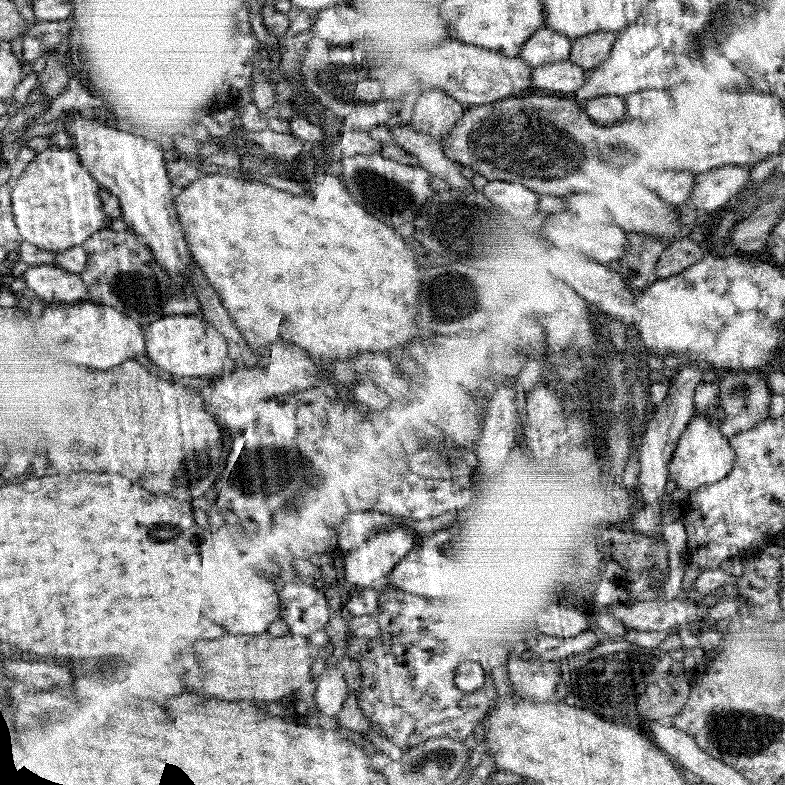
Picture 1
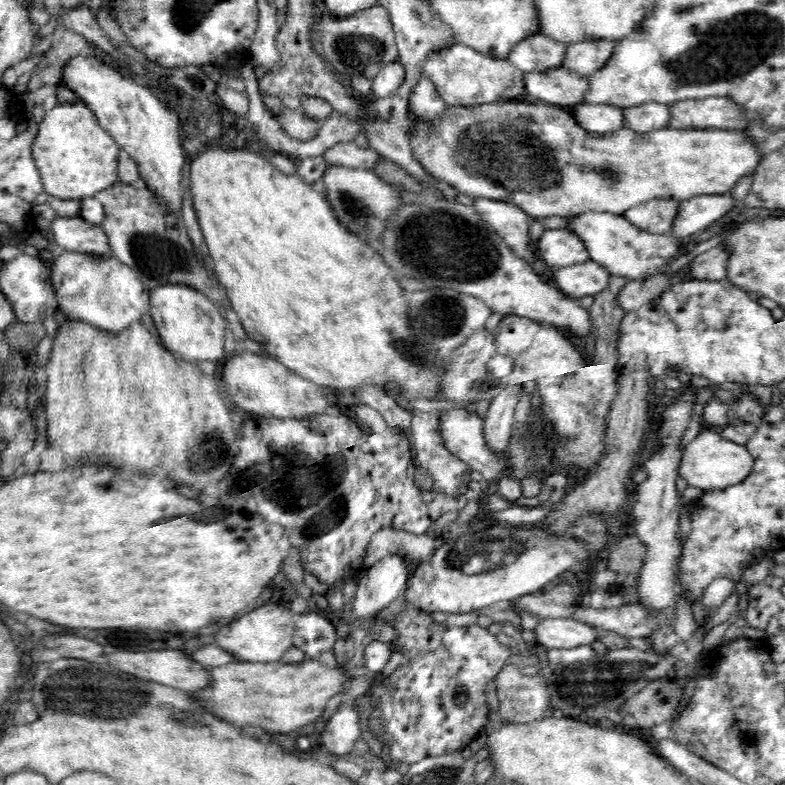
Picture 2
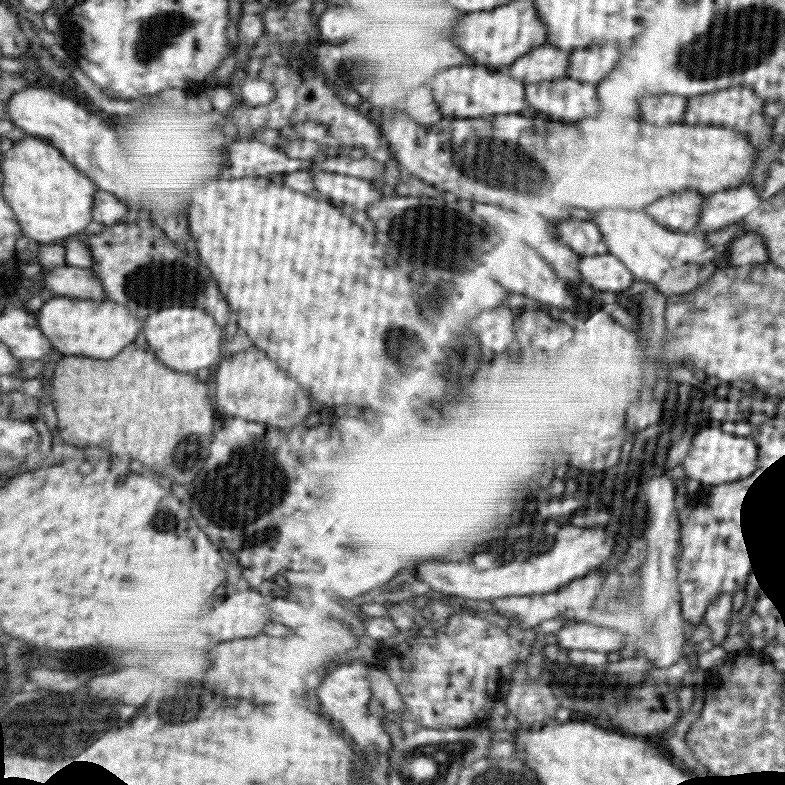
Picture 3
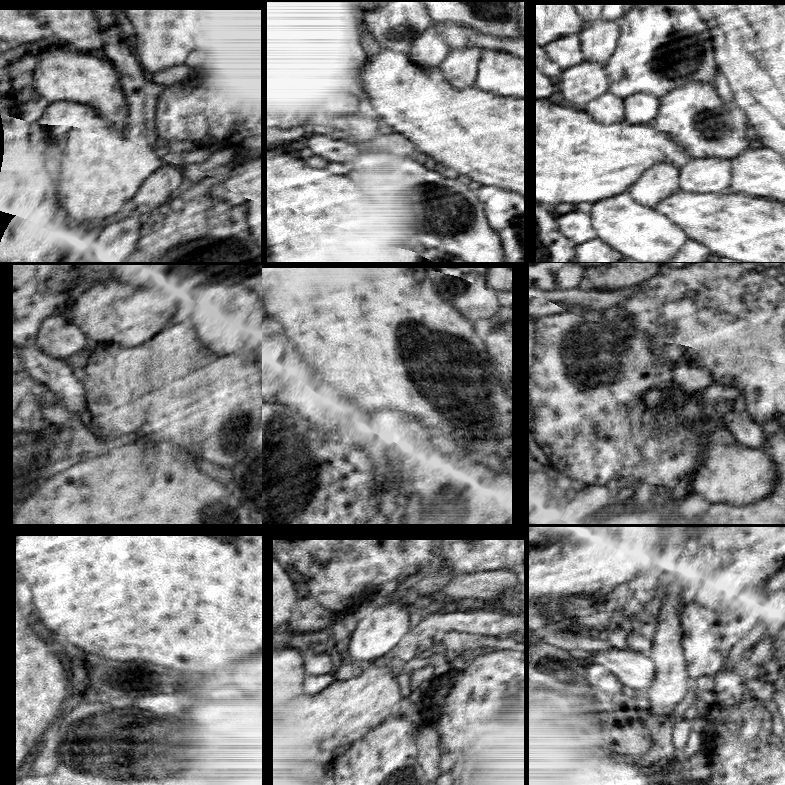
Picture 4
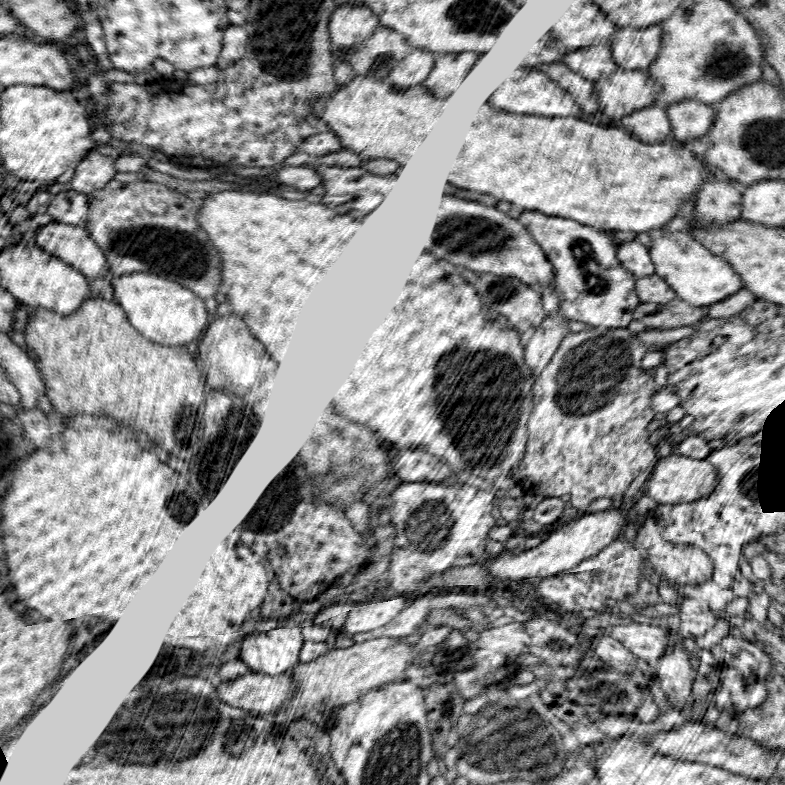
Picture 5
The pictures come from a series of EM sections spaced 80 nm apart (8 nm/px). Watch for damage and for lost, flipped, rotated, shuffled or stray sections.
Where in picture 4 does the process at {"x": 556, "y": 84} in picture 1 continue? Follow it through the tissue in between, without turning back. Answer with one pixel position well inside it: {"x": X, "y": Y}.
{"x": 581, "y": 84}

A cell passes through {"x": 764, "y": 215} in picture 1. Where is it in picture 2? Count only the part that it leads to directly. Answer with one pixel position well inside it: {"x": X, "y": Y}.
{"x": 711, "y": 265}

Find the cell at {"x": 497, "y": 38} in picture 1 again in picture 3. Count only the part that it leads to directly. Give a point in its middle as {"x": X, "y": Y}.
{"x": 499, "y": 37}

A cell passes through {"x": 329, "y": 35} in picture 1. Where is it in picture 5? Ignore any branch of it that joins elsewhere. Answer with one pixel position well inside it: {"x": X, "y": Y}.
{"x": 353, "y": 22}

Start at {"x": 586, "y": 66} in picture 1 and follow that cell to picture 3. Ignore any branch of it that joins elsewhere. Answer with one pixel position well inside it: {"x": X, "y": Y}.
{"x": 589, "y": 64}

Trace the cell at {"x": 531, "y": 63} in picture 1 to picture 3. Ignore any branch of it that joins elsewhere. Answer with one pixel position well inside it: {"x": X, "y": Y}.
{"x": 548, "y": 63}

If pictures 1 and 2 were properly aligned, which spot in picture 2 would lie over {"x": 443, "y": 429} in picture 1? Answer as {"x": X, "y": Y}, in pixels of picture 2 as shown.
{"x": 442, "y": 448}

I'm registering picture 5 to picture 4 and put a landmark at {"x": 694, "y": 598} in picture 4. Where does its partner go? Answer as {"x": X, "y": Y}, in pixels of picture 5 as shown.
{"x": 666, "y": 569}

